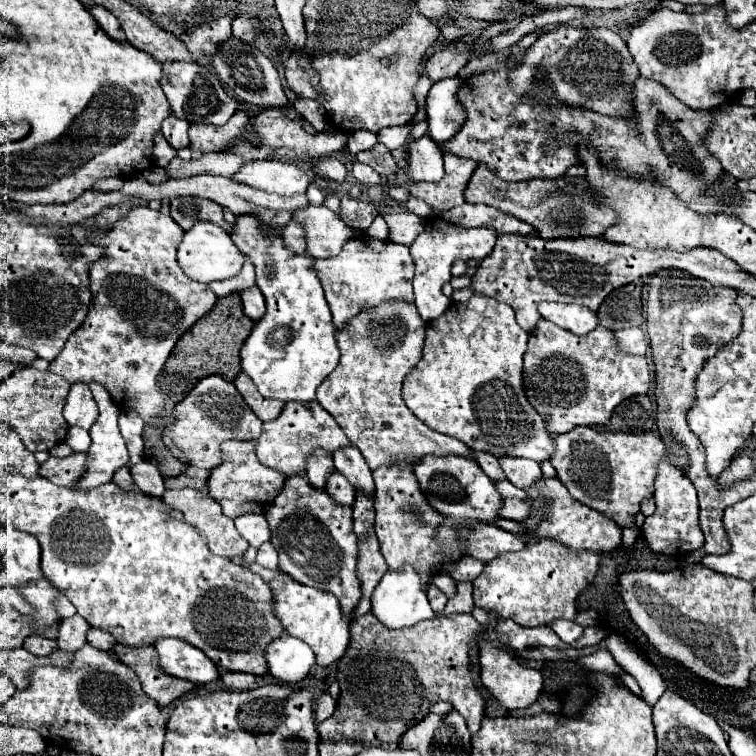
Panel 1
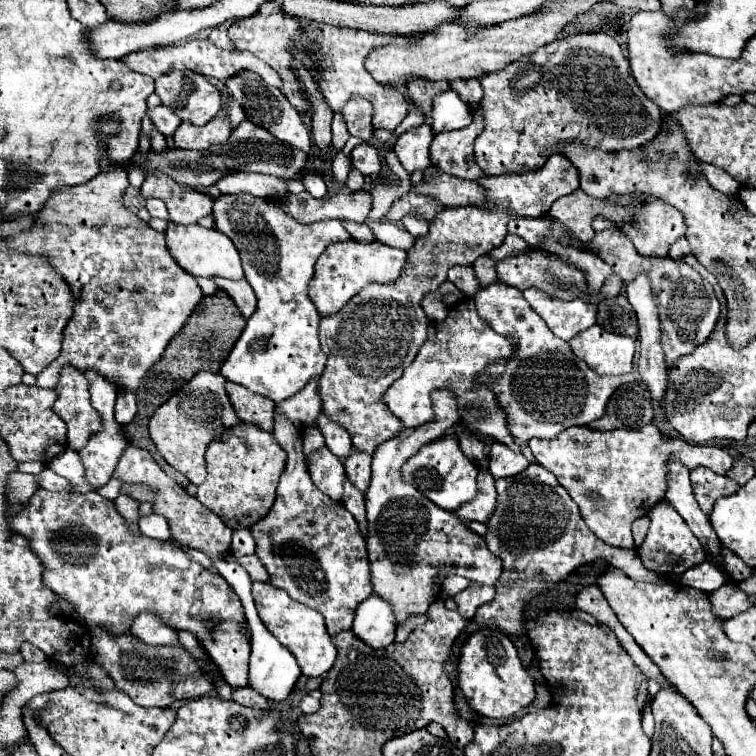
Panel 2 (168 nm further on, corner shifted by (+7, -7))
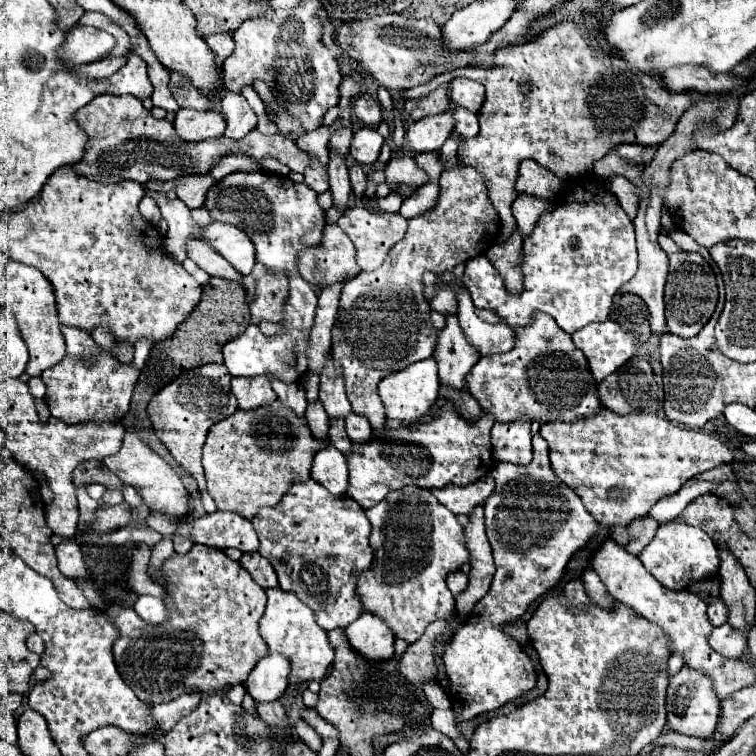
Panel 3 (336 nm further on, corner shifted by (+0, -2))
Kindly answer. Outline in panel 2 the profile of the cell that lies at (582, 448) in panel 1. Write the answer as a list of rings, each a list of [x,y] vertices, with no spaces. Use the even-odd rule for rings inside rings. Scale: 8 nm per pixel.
[[[655,424],[641,430],[591,432],[587,426],[571,426],[553,440],[529,440],[529,448],[537,462],[555,474],[557,482],[569,492],[581,510],[585,524],[609,546],[631,548],[631,522],[647,516],[653,504],[665,498],[667,458],[675,456],[689,468],[705,466],[715,474],[727,474],[733,458],[717,446],[695,446],[679,438],[665,440]]]

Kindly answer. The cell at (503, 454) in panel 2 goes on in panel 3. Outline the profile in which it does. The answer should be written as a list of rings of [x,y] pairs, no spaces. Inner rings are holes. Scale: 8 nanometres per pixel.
[[[520,417],[510,425],[502,425],[496,421],[492,427],[492,451],[498,461],[526,465],[532,457],[532,433],[530,433],[530,417]]]

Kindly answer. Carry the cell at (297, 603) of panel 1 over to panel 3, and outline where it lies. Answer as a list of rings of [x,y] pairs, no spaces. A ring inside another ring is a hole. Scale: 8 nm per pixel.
[[[280,587],[276,589],[266,589],[268,595],[268,605],[260,621],[260,635],[266,641],[270,651],[282,653],[290,661],[290,677],[288,683],[300,683],[300,681],[320,681],[326,677],[328,667],[332,665],[334,659],[334,649],[328,643],[326,631],[318,627],[314,613],[308,605],[302,605],[302,601],[288,591],[282,591]]]

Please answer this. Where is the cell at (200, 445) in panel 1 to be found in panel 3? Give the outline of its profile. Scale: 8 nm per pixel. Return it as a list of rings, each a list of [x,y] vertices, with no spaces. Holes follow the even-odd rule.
[[[202,365],[184,371],[172,383],[162,387],[148,403],[148,419],[152,423],[152,429],[156,431],[158,439],[166,445],[170,455],[176,459],[176,463],[196,479],[206,513],[216,511],[217,507],[212,497],[208,495],[204,481],[202,445],[206,441],[208,429],[214,423],[230,417],[238,409],[236,397],[230,391],[230,379],[232,375],[224,365]]]

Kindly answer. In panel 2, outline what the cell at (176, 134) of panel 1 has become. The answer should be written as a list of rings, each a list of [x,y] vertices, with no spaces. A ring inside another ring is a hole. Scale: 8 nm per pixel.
[[[157,106],[157,108],[149,110],[149,116],[153,118],[155,128],[157,128],[165,138],[173,136],[175,130],[177,130],[177,126],[181,124],[181,120],[175,118],[175,112],[171,112],[167,106]]]

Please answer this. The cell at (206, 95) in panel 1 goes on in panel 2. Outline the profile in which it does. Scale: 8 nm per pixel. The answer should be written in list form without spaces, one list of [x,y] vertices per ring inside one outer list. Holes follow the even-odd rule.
[[[171,70],[155,80],[155,94],[181,120],[205,126],[221,108],[219,90],[201,74],[191,70]]]

